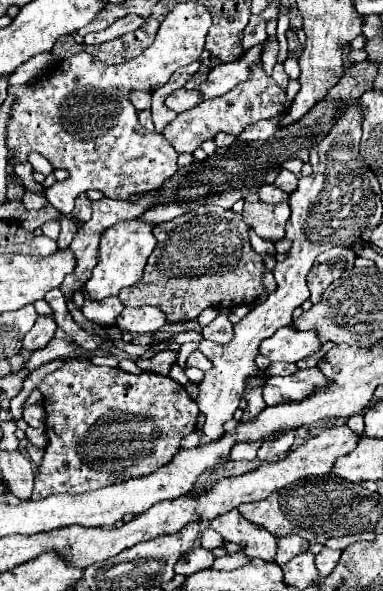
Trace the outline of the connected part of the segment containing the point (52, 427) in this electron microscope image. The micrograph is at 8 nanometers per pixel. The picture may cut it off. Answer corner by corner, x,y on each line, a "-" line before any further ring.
65,358
61,368
43,378
39,392
43,394
43,406
47,412
45,428
49,446
39,464
31,500
41,500
59,492
81,494
129,478
147,476
169,462
181,448
181,438
197,428
197,402
191,400
185,386
161,374
129,374
121,368
95,366
89,358

